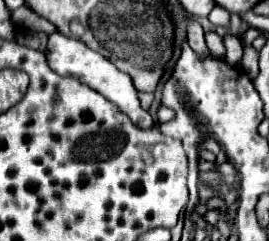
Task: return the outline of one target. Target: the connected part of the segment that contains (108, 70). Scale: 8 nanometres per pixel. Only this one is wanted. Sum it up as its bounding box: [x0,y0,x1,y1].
[46,34,154,128]

